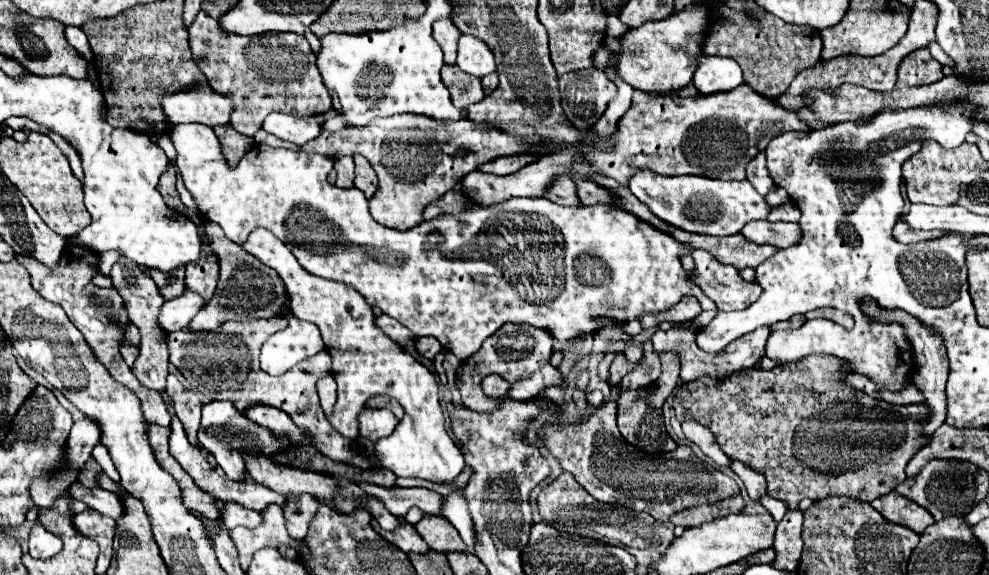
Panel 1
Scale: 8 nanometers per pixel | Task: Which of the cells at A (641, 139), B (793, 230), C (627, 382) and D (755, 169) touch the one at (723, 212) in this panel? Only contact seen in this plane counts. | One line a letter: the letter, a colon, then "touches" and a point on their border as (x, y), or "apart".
A: touches (684, 174)
B: touches (752, 221)
C: apart
D: touches (754, 189)

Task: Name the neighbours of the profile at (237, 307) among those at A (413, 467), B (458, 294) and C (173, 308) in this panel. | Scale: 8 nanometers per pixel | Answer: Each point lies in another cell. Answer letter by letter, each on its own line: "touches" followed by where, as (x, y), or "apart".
A: touches (273, 269)
B: touches (223, 231)
C: touches (196, 314)

